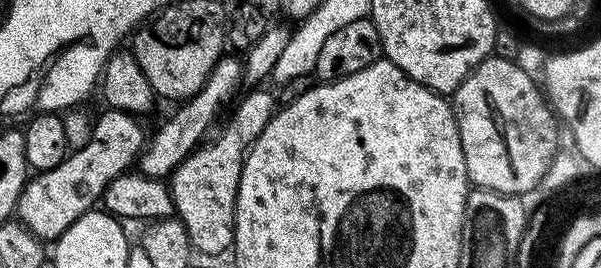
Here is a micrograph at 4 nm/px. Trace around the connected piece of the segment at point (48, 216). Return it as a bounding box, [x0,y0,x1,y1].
[16,108,147,243]

